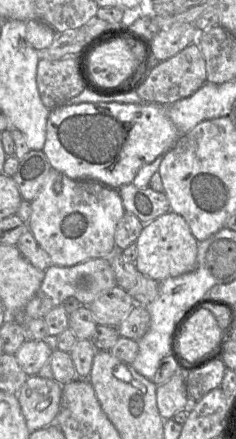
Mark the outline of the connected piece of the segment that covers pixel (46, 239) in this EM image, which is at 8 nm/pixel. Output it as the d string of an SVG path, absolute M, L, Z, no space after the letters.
M54 168L50 170L38 195L31 201L32 213L27 225L38 244L49 254L53 265L76 265L105 257L115 249L115 229L126 213L117 189L91 180L73 180Z

